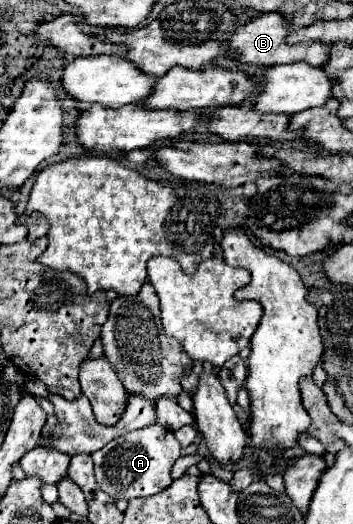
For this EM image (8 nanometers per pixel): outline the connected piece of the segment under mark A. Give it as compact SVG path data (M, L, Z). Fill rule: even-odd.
M152 424L148 428L136 430L128 436L116 438L106 444L102 450L94 452L94 474L96 484L114 500L130 500L130 498L145 498L158 494L172 484L170 468L180 458L180 444L174 436L166 436L168 430Z

